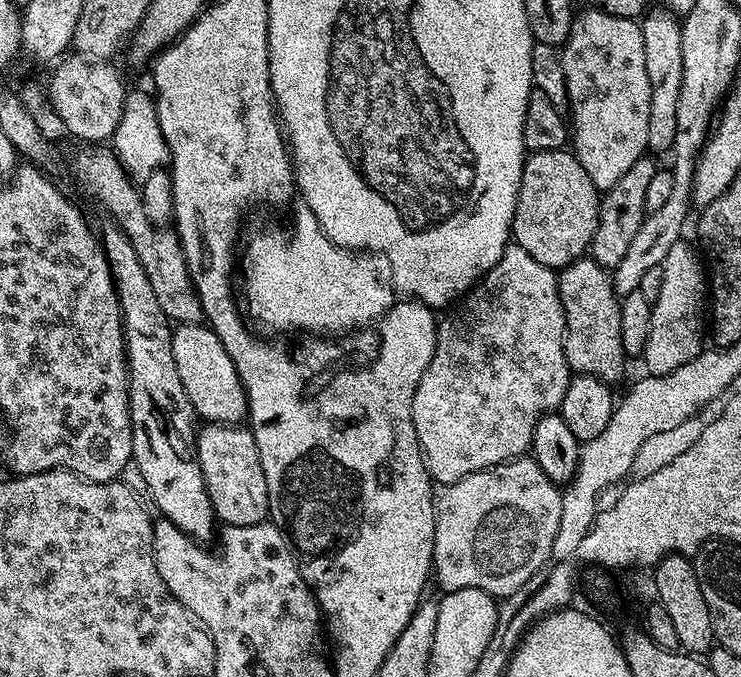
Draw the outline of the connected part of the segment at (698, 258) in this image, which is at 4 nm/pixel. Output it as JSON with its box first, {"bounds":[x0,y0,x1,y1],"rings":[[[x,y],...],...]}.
{"bounds":[642,238,710,376],"rings":[[[682,238],[674,242],[659,266],[662,290],[658,290],[658,298],[652,305],[650,338],[646,338],[642,357],[642,363],[652,376],[668,376],[678,370],[678,366],[686,366],[686,362],[700,355],[706,344],[706,301],[710,296],[708,273],[697,245],[689,240]]]}

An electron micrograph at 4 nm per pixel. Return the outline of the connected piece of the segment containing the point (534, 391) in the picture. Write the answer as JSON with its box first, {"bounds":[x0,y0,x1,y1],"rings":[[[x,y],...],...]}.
{"bounds":[412,242,570,486],"rings":[[[515,242],[509,243],[499,262],[448,314],[445,320],[443,317],[439,321],[434,358],[430,358],[418,390],[414,390],[412,407],[412,421],[420,451],[424,453],[424,464],[429,476],[440,486],[458,482],[466,474],[483,468],[521,459],[531,449],[534,428],[540,419],[559,409],[570,379],[564,349],[566,318],[557,273],[530,258]]]}

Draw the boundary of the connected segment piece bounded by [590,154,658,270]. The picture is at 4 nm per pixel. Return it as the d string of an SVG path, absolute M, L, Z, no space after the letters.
M645 154L626 170L623 178L618 178L614 186L603 193L600 202L600 213L598 214L598 226L594 230L594 238L590 255L592 259L599 262L603 268L609 270L616 268L618 262L622 262L630 241L634 239L634 234L638 234L638 226L642 226L646 211L646 192L650 182L653 181L654 174L658 169L658 164L651 160L651 155Z

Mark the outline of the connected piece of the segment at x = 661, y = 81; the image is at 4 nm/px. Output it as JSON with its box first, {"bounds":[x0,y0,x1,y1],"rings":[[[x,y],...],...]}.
{"bounds":[639,6,682,153],"rings":[[[663,6],[649,7],[639,21],[642,50],[646,54],[646,74],[650,77],[650,138],[653,153],[667,153],[678,130],[678,94],[682,91],[682,20]]]}

